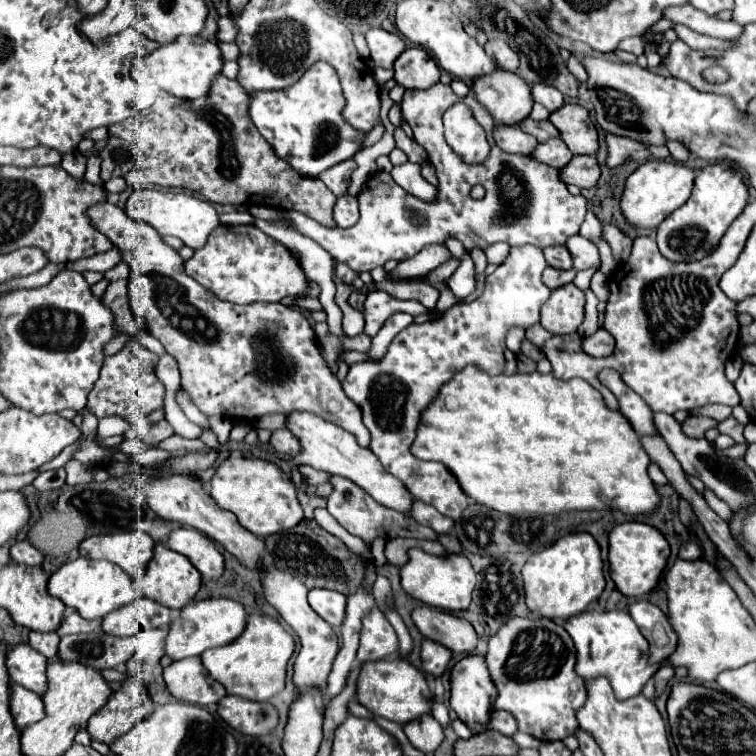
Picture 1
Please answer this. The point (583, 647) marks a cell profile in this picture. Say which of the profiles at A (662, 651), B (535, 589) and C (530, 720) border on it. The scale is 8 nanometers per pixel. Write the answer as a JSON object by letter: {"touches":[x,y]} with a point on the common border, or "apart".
{"A":{"touches":[642,636]},"B":{"touches":[574,614]},"C":{"touches":[575,649]}}

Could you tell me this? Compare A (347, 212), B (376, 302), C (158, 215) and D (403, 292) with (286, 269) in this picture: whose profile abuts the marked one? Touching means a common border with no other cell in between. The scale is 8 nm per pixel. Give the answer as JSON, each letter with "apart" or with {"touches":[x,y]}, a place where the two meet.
{"A":"apart","B":"apart","C":{"touches":[207,238]},"D":"apart"}

